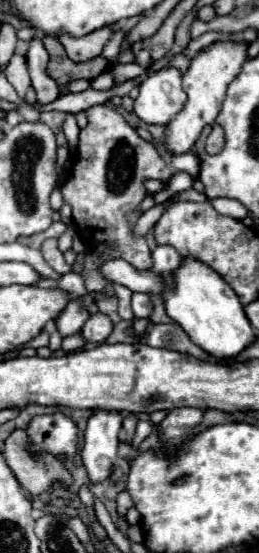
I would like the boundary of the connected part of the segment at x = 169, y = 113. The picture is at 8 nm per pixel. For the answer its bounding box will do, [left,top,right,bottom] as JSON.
[135,69,185,125]

